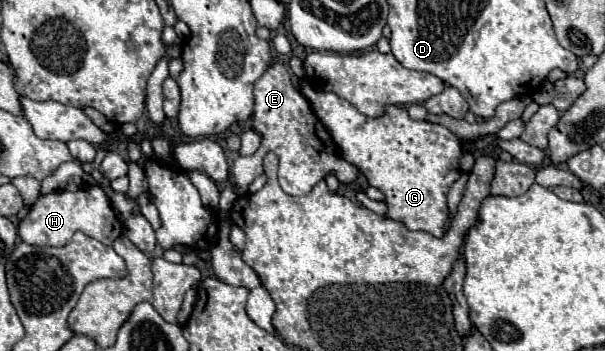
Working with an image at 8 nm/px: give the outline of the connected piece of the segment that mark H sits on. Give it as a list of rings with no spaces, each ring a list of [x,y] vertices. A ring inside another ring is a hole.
[[[94,186],[80,188],[76,192],[64,190],[40,196],[28,216],[18,224],[18,236],[22,238],[22,242],[32,246],[64,246],[78,230],[100,240],[102,244],[112,244],[122,234],[122,222],[110,208],[110,202],[102,188]]]

